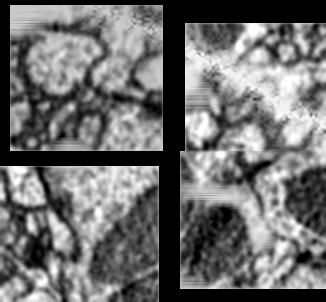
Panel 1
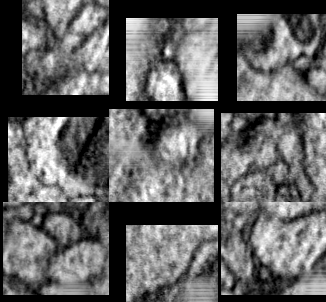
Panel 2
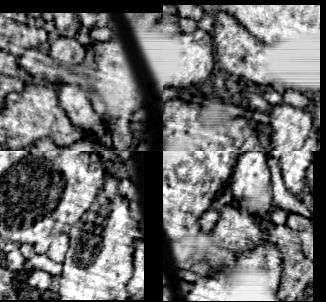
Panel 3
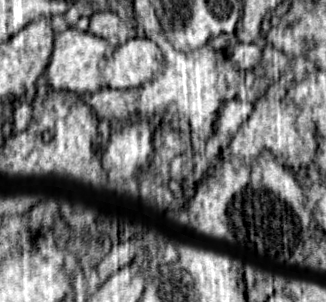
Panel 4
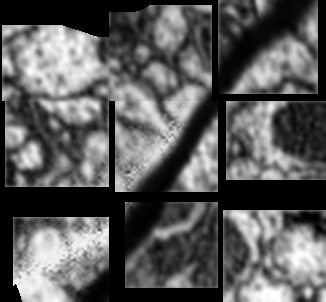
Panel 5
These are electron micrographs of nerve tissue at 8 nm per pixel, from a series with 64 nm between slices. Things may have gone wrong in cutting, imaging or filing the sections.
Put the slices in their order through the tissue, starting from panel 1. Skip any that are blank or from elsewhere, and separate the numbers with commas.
1, 5, 2, 4, 3

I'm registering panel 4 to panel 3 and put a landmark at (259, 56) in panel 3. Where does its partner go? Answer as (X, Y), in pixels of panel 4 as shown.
(5, 61)

